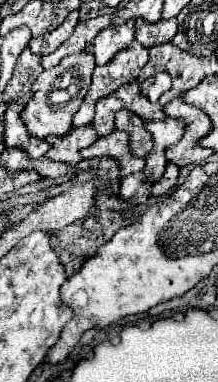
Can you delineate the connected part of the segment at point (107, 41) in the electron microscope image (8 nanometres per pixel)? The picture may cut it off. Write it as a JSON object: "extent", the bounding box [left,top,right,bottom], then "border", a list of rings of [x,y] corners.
{"extent":[92,20,134,64],"border":[[[128,20],[120,26],[108,26],[106,30],[98,32],[92,40],[96,64],[108,64],[116,52],[128,48],[134,42],[134,20]]]}

